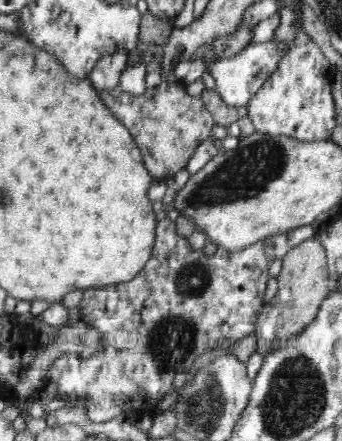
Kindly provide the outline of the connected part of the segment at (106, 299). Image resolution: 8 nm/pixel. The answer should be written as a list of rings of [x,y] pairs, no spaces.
[[[167,217],[160,220],[150,260],[130,283],[124,284],[134,288],[92,289],[82,296],[82,302],[79,303],[82,312],[80,322],[102,333],[104,348],[102,352],[96,352],[88,358],[80,358],[78,354],[76,356],[62,354],[50,368],[50,372],[54,374],[58,394],[68,396],[68,406],[85,408],[88,420],[96,425],[120,417],[131,422],[145,414],[153,415],[154,406],[174,392],[174,378],[182,372],[188,372],[206,350],[210,348],[214,350],[224,340],[235,341],[254,333],[271,277],[270,264],[314,234],[315,230],[310,224],[298,226],[268,237],[268,258],[262,240],[236,251],[236,262],[220,262],[218,254],[214,254],[212,256],[214,262],[210,262],[210,256],[204,256],[202,250],[190,250],[188,240],[176,234],[176,222]]]

